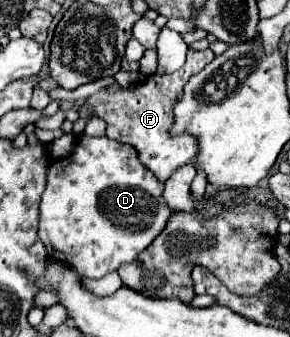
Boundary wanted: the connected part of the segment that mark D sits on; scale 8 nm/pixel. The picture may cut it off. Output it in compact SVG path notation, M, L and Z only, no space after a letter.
M79 136L71 156L51 162L39 210L39 238L49 258L73 266L75 272L85 278L103 278L121 264L133 262L161 234L171 216L171 208L163 200L163 182L155 180L139 162L133 146L119 144L107 136Z

